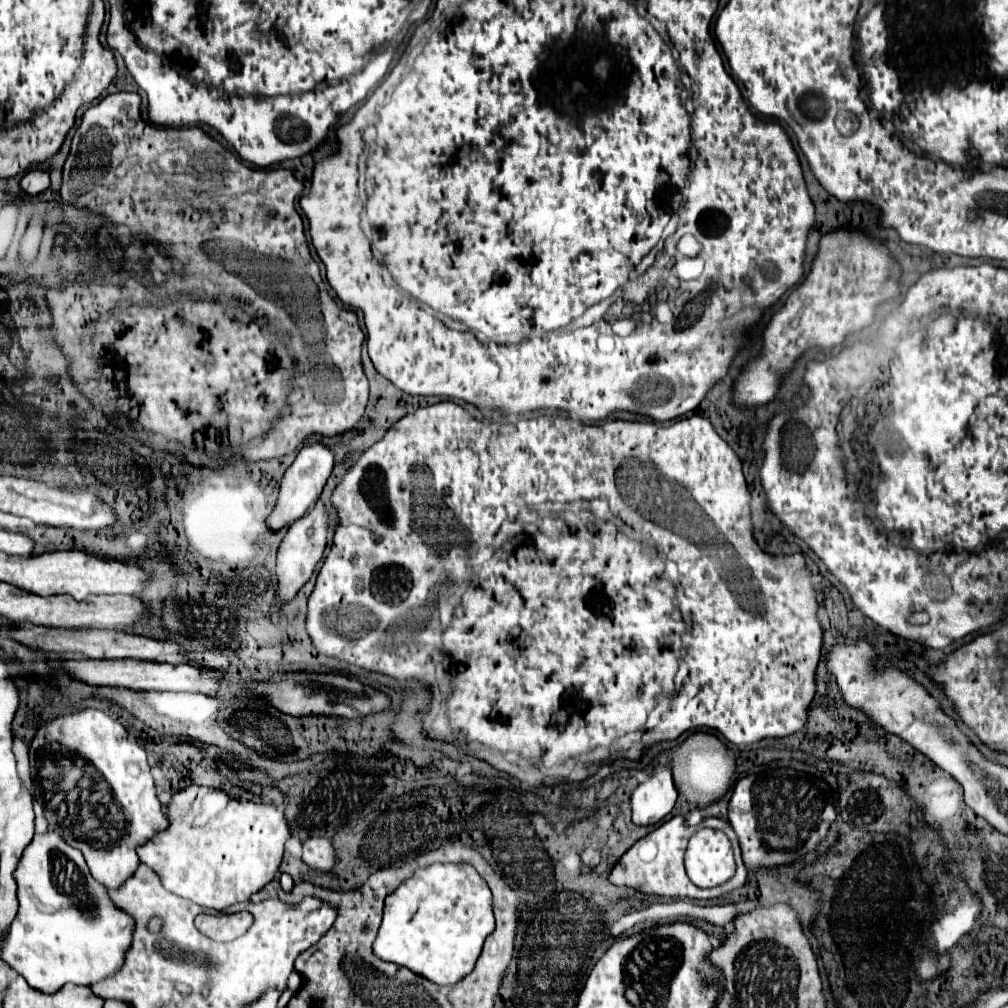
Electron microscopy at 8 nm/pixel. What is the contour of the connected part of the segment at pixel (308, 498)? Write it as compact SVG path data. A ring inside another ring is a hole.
M313 443L313 445L307 445L305 449L301 449L297 459L287 469L287 473L281 481L277 505L265 521L267 529L269 531L279 531L281 527L287 527L287 525L295 523L297 519L301 519L303 515L307 515L317 505L319 495L323 491L323 485L327 483L331 471L333 471L333 453L331 453L331 449L323 447L321 443Z

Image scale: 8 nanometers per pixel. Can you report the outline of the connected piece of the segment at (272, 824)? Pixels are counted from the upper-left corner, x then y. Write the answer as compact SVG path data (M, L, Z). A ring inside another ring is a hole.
M189 785L173 795L173 803L167 809L169 829L157 833L149 843L137 847L141 863L157 871L165 889L191 899L197 905L225 909L227 905L249 901L249 897L273 881L283 857L283 845L289 839L289 827L285 823L283 809L267 803L253 803L249 799L231 797L225 791L213 787Z

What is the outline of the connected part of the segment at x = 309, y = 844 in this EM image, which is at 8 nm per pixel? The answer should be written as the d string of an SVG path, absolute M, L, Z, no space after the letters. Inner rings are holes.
M311 837L303 843L303 861L321 873L333 873L337 857L335 849L325 837Z

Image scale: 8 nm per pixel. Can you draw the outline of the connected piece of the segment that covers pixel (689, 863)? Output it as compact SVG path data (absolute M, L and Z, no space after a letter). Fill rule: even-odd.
M697 831L685 853L685 869L689 879L699 887L715 887L731 879L735 871L733 849L721 831Z

